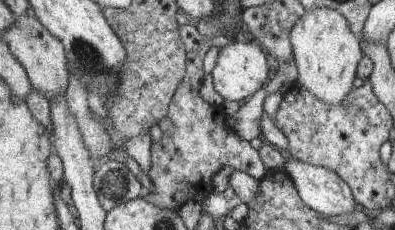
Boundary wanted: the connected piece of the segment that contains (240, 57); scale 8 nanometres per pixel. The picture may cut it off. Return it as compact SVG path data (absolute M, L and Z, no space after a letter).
M232 40L223 41L217 62L211 72L214 88L222 96L225 104L238 106L269 84L271 64L271 56L255 41L247 44Z

